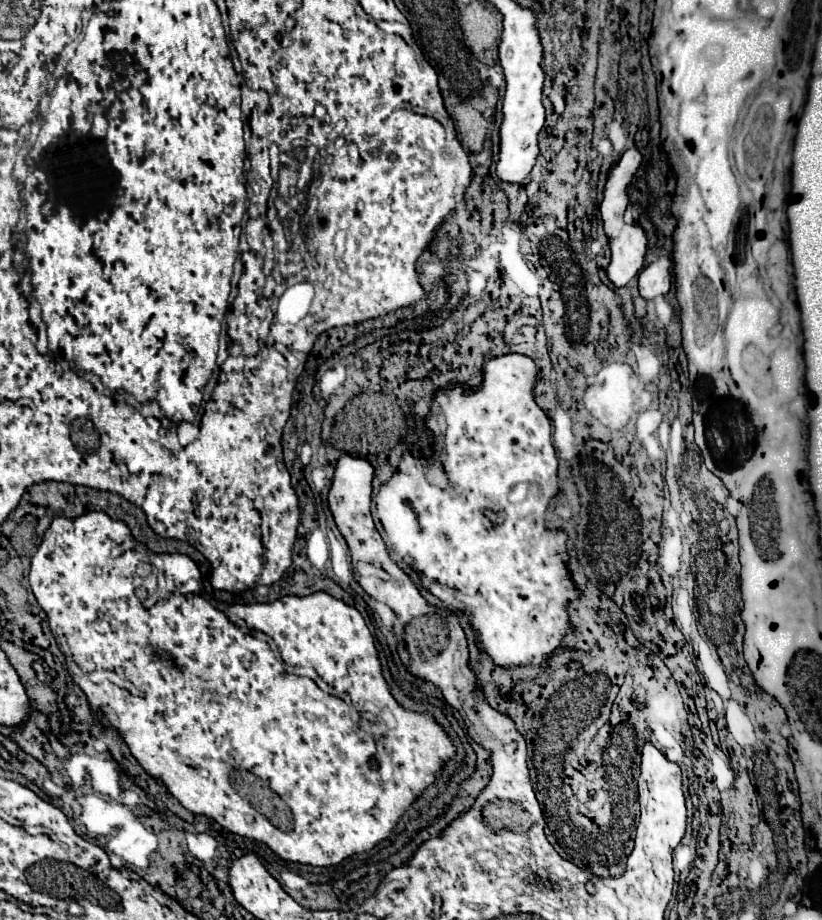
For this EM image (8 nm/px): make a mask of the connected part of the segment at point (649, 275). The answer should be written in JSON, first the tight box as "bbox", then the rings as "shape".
{"bbox":[640,255,672,299],"shape":[[[662,255],[654,263],[646,265],[640,273],[640,295],[644,299],[656,299],[660,295],[666,295],[672,287],[672,261]]]}

